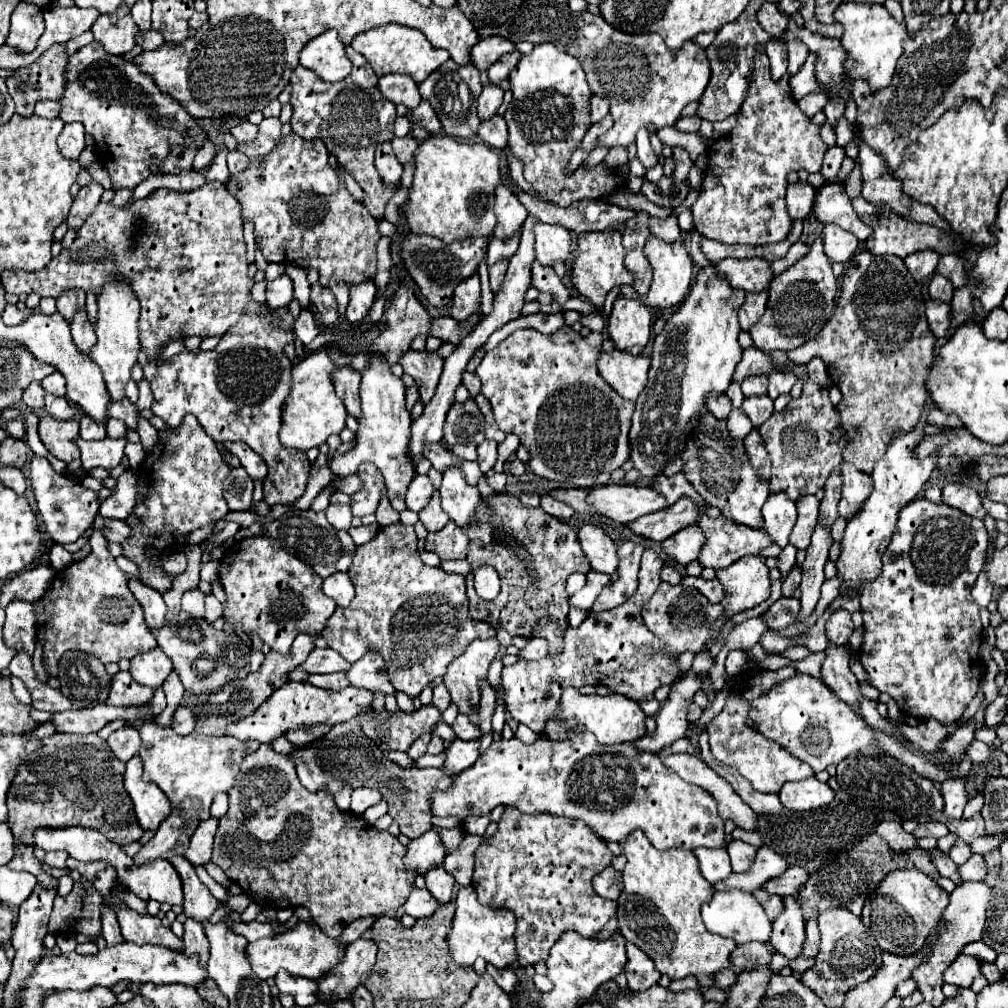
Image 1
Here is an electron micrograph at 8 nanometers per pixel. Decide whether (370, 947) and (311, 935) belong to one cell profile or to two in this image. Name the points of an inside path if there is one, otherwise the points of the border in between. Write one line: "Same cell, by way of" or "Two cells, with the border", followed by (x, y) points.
Two cells, with the border (317, 981), (321, 978), (324, 978), (328, 973), (330, 973), (330, 971), (333, 971), (333, 968), (336, 968), (345, 959), (346, 945)

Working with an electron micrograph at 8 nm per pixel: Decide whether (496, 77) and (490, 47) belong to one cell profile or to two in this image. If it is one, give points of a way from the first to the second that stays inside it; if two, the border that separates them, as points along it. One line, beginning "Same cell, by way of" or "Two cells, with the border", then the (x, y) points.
Two cells, with the border (488, 71), (489, 68), (495, 62), (497, 62), (499, 58), (501, 58), (501, 56), (514, 52), (516, 49)

